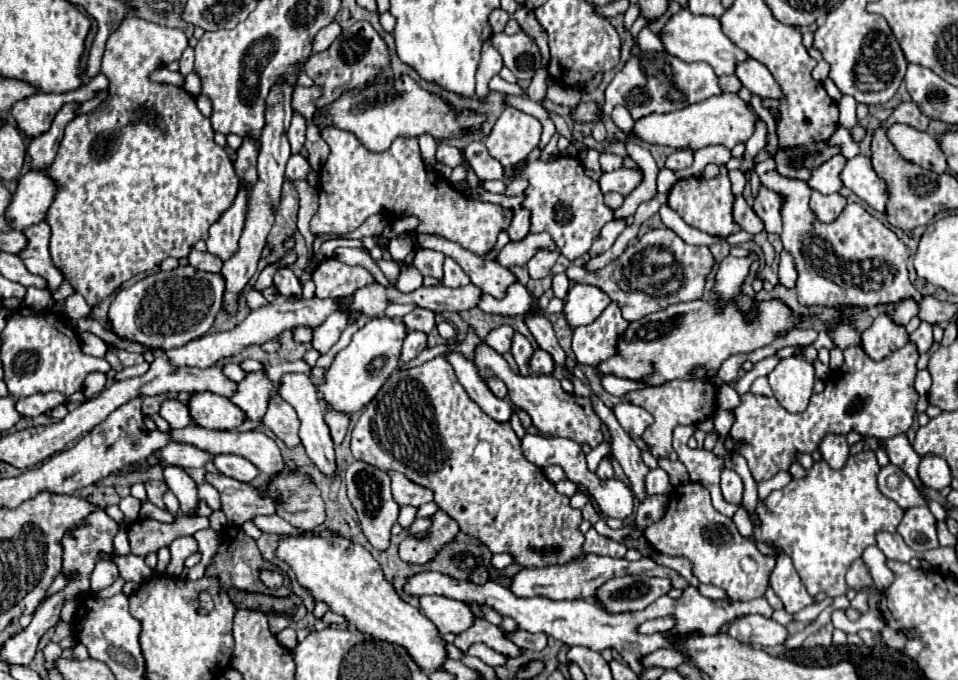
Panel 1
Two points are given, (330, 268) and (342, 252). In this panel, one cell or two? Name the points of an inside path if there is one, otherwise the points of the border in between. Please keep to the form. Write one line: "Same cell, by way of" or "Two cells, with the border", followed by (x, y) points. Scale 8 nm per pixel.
Two cells, with the border (334, 257), (341, 261), (341, 263), (345, 262), (347, 265), (360, 265), (361, 267), (365, 267), (367, 271), (372, 272), (376, 280)

